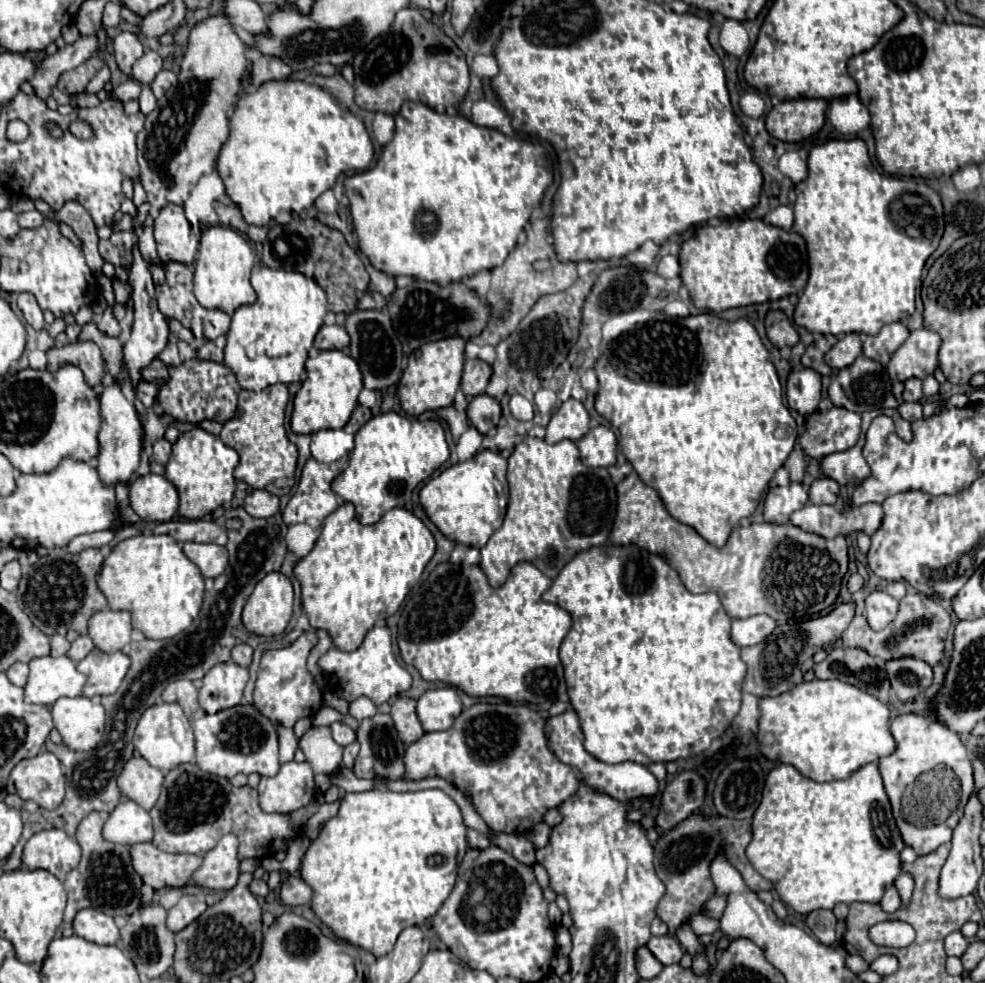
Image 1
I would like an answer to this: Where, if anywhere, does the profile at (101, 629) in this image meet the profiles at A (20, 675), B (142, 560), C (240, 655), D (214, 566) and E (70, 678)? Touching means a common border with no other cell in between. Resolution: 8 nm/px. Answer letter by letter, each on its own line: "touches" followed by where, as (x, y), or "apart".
A: apart
B: touches (121, 610)
C: apart
D: apart
E: apart

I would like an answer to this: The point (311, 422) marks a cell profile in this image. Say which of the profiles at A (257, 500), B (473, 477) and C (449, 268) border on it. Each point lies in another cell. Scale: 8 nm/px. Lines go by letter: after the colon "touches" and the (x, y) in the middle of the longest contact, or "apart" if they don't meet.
A: apart
B: apart
C: apart

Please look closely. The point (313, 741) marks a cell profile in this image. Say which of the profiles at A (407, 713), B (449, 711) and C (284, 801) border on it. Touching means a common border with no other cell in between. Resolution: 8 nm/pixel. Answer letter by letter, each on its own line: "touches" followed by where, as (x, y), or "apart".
A: apart
B: apart
C: touches (310, 767)

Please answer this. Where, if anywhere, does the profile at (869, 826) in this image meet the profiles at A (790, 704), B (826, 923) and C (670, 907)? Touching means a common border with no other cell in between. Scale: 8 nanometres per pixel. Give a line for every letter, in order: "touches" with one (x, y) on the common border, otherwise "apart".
A: touches (824, 781)
B: touches (818, 909)
C: touches (751, 863)

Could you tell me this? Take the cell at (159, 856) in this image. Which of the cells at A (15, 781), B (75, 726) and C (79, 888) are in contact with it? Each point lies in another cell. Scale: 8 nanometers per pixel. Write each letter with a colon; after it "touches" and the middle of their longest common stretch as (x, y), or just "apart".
A: apart
B: apart
C: touches (133, 867)

